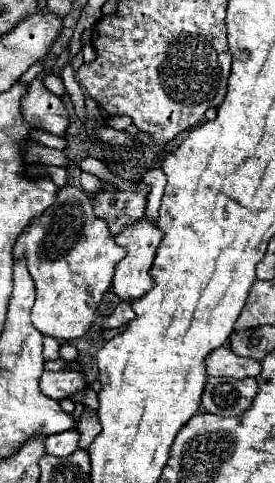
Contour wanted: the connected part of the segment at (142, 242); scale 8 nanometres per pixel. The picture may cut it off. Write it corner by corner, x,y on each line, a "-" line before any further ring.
146,217
134,223
134,227
126,227
126,231
122,231
122,235
116,237
116,243
126,249
126,257
116,265
116,273
112,281
112,289
120,297
120,301
140,299
154,287
154,279
150,277
150,267
156,257
156,249
160,241
162,241
162,231
158,231
158,227
150,223

